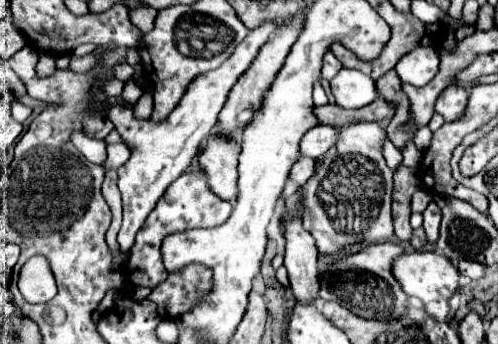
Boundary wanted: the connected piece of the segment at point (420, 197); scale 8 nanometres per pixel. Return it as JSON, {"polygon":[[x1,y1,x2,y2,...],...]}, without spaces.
{"polygon":[[427,190,415,192,415,194,413,194,413,200,411,200,411,210,413,210,413,212,423,212,431,200,433,200,433,198,431,198,431,192,427,192]]}

